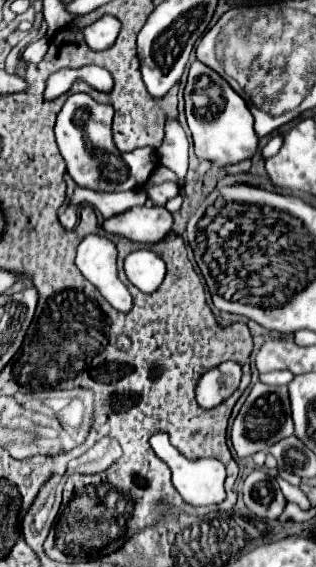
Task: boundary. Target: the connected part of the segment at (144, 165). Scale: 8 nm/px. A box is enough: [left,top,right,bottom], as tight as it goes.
[55,94,159,190]

